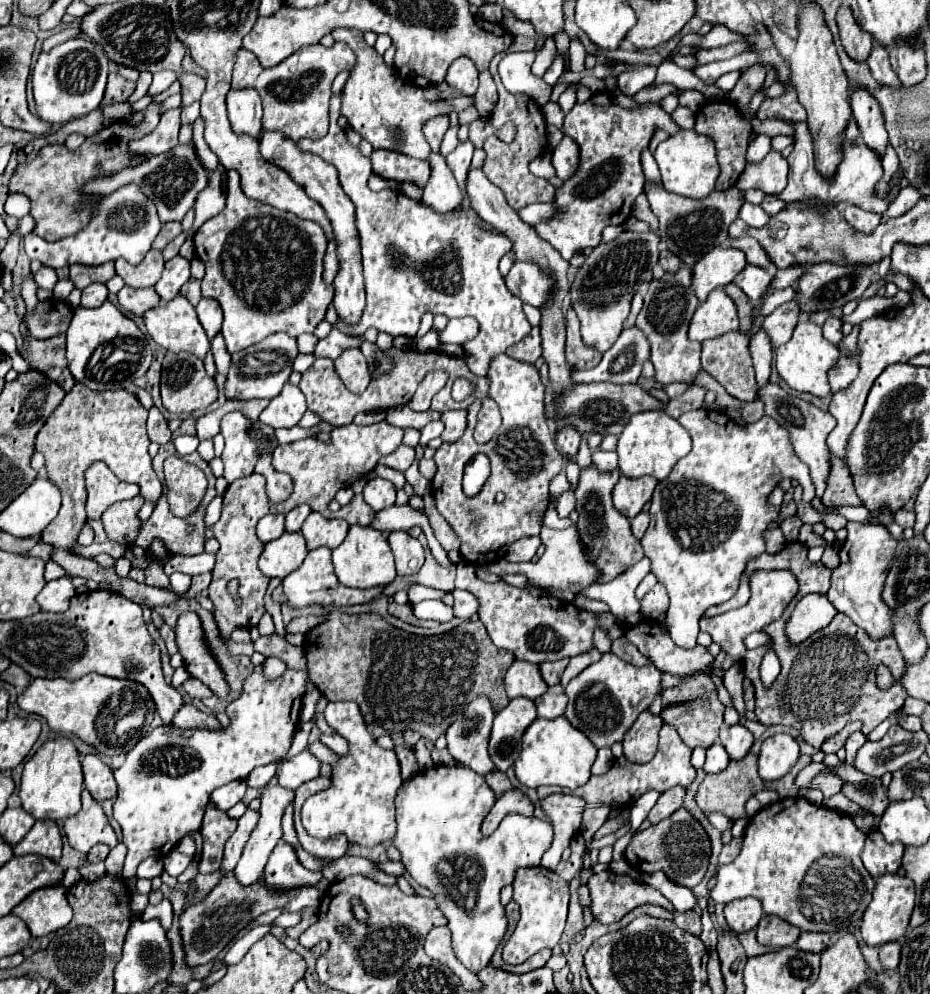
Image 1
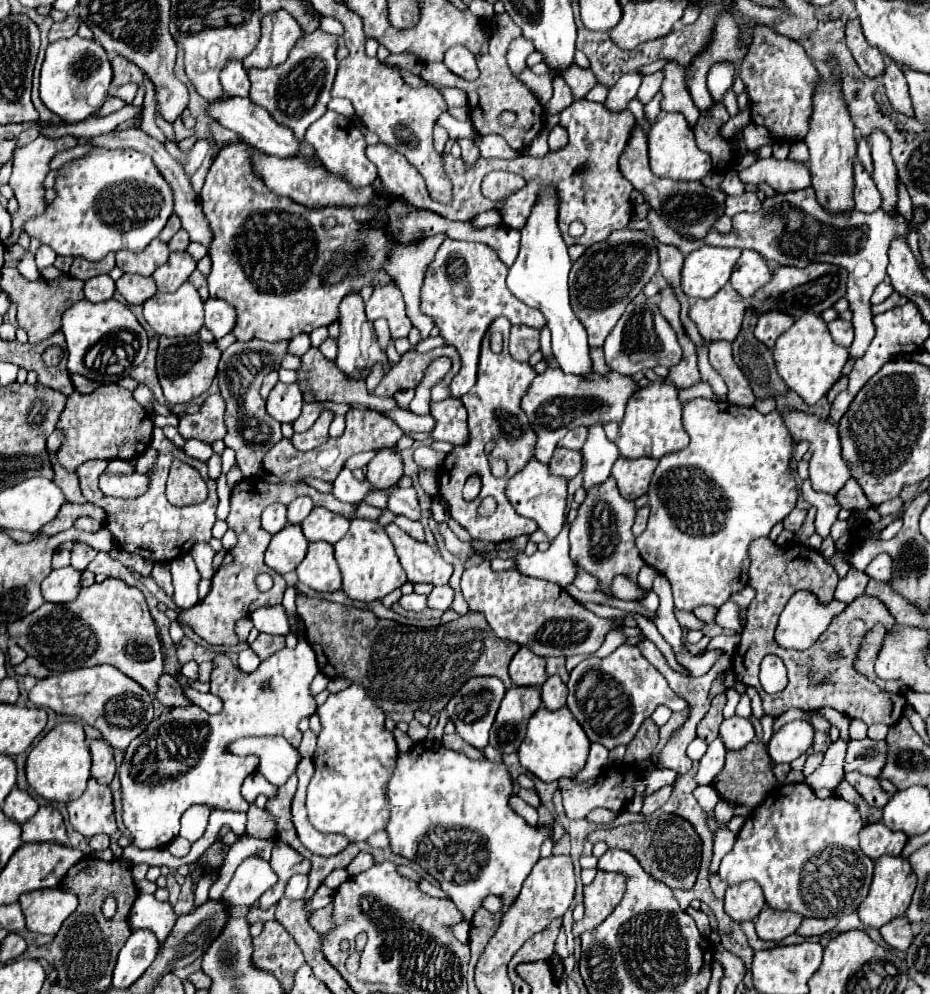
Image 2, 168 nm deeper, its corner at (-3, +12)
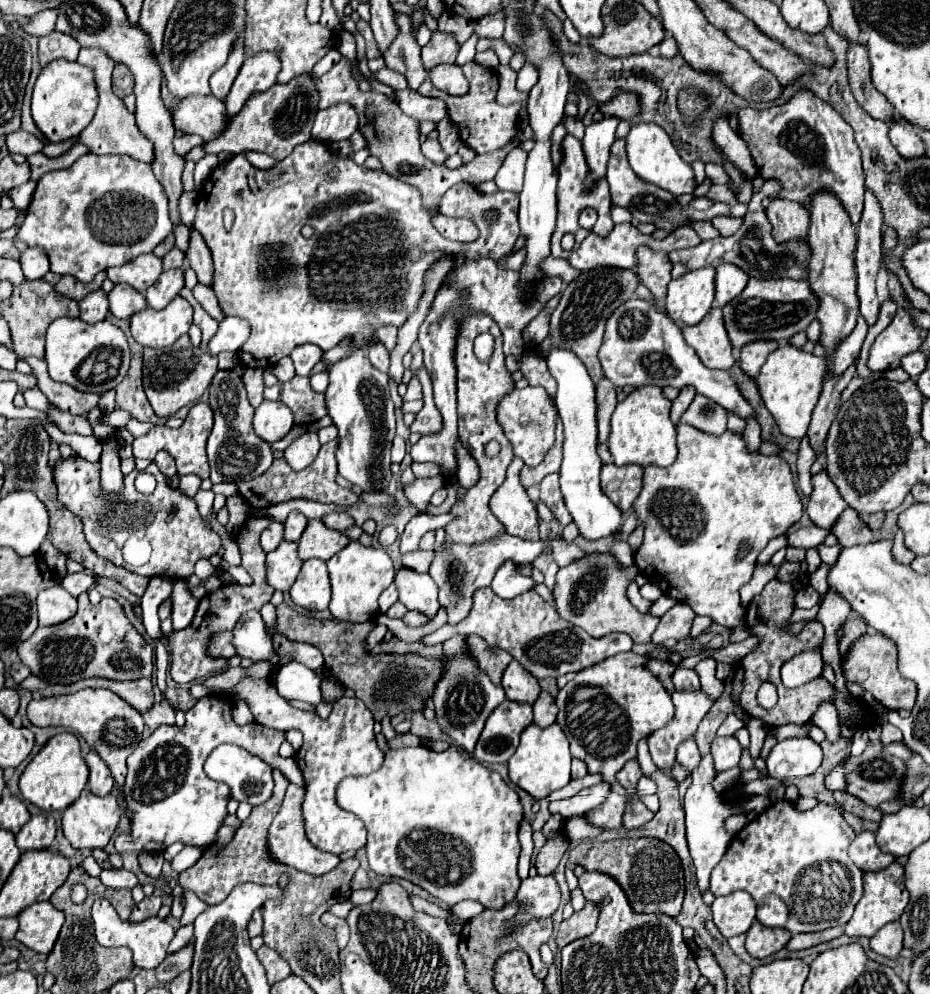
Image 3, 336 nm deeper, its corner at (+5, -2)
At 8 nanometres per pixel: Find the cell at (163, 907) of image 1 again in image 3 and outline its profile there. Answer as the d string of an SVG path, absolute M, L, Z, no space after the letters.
M99 898L93 904L93 926L95 926L95 936L97 942L101 946L127 946L133 950L133 962L139 968L157 968L165 956L167 956L167 948L175 936L175 930L163 922L161 918L145 918L141 922L131 922L131 920L121 920L115 912L113 906L103 904L103 898Z

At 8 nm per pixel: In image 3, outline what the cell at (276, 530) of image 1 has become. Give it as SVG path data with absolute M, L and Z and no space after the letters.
M271 522L261 534L261 548L265 552L271 552L279 546L281 540L283 540L283 524L281 522Z

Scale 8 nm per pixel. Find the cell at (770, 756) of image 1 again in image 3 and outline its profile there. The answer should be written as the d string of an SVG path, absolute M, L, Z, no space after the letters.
M811 738L777 742L767 756L767 772L777 780L803 778L821 766L821 746Z

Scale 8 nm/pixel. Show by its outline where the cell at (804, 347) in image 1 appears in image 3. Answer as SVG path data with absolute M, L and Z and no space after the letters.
M785 342L775 352L769 354L767 362L763 364L763 368L757 376L757 384L759 384L767 410L773 414L773 418L777 420L777 424L785 436L799 438L799 440L805 436L805 432L809 428L811 412L821 396L821 388L825 384L827 374L829 374L829 366L827 366L825 358L805 352L801 348L795 348L789 342Z

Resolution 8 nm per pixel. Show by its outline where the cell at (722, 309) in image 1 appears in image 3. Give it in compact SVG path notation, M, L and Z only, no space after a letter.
M719 306L711 308L709 316L705 316L701 324L683 326L683 338L697 352L697 356L707 368L729 370L735 364L733 346L729 344Z

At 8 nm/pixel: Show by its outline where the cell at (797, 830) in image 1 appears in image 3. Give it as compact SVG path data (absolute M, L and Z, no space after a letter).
M779 800L753 818L741 832L737 832L711 874L711 892L725 896L735 890L745 890L757 902L757 920L769 928L787 928L797 932L819 932L833 926L845 926L851 920L855 904L863 896L863 872L847 856L855 832L843 820L841 810L819 802L813 810L799 812L791 802Z

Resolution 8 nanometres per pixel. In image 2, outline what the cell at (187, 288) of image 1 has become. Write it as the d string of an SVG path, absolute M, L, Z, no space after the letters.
M195 270L195 272L189 276L189 282L199 290L199 294L201 294L203 300L209 298L209 292L207 292L207 280L203 278L203 274L201 274L199 270Z

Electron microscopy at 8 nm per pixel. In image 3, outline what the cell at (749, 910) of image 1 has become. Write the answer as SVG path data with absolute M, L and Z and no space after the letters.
M731 892L711 904L713 922L725 938L745 934L755 922L755 902L747 892Z

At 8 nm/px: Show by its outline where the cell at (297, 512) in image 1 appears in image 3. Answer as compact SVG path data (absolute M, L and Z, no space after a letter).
M291 512L285 520L285 540L299 540L307 526L307 518L301 512Z

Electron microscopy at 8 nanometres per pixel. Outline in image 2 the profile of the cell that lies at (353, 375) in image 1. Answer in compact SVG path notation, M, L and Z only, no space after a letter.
M309 348L307 354L301 356L301 366L297 370L297 386L303 392L303 402L357 402L363 406L369 406L373 410L391 410L395 408L393 398L379 398L371 396L365 388L365 380L361 382L349 382L345 374L341 374L335 366L335 362L325 362L323 354L317 348Z

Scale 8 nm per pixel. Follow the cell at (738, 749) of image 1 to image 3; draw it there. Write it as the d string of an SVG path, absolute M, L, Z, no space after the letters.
M717 736L711 744L711 754L715 760L715 770L723 772L739 764L741 758L741 744L735 736Z

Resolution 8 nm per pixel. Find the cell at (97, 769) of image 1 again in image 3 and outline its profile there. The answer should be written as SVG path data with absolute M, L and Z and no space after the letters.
M89 752L85 756L85 762L89 766L89 790L95 796L107 796L113 788L113 776L109 768L105 768L105 762L99 758L97 752Z

